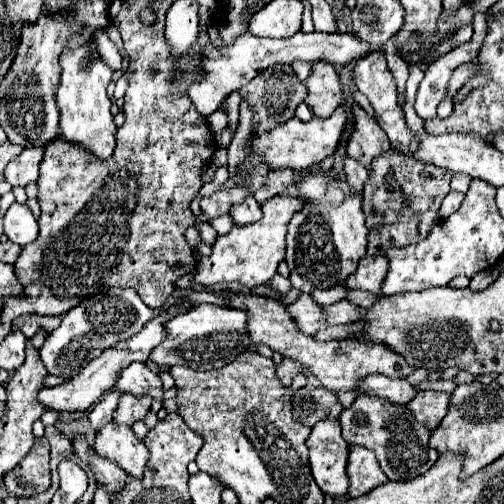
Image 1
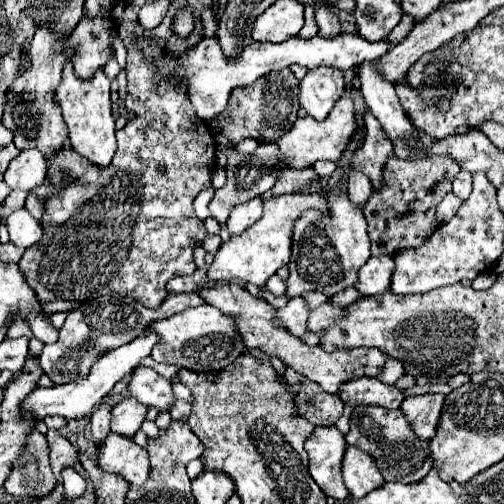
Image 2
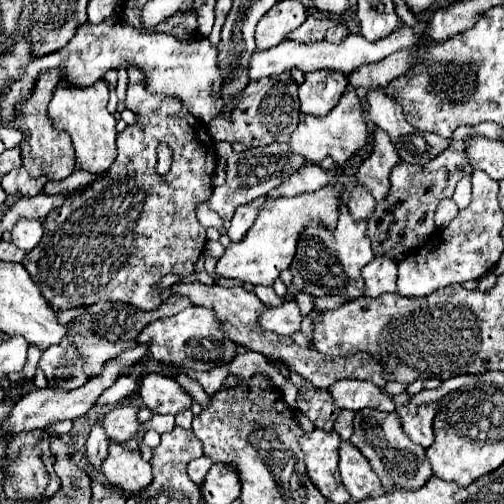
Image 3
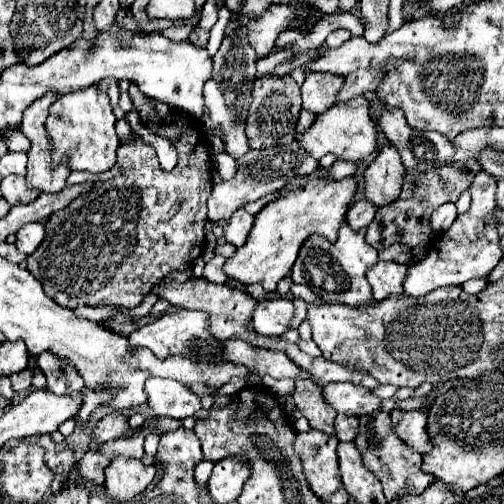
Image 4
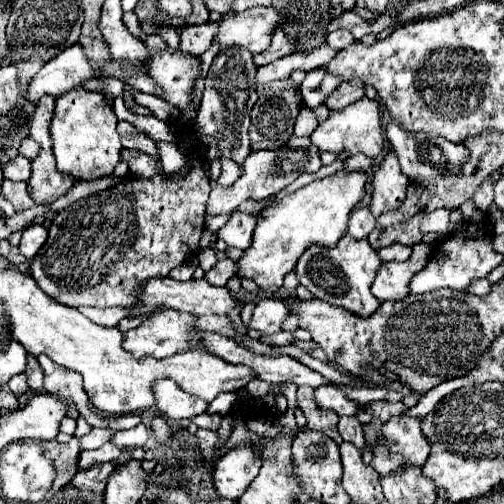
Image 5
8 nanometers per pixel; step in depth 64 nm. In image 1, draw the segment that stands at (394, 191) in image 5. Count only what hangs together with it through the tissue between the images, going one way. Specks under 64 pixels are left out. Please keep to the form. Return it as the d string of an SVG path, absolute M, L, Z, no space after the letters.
M354 106L354 122L356 128L348 142L348 156L370 170L372 160L390 150L388 136L384 136L380 124L372 116L368 116L360 106Z

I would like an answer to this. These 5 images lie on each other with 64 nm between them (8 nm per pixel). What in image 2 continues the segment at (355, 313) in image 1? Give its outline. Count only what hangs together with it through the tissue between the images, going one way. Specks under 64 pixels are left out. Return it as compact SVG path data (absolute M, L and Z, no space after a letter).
M322 304L322 306L318 306L318 308L314 308L314 310L310 312L310 318L308 318L308 322L306 322L306 330L308 330L308 332L318 332L318 330L322 330L324 326L332 324L332 320L336 320L342 312L344 312L344 308L340 308L340 306Z

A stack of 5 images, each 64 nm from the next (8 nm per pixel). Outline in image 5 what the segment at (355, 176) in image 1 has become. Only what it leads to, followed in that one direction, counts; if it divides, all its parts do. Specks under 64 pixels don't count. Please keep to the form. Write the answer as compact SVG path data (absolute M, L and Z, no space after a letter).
M358 208L352 212L350 216L350 226L348 226L348 234L354 238L354 240L364 240L368 238L368 234L372 232L372 228L376 226L376 220L374 216L370 214L368 208Z

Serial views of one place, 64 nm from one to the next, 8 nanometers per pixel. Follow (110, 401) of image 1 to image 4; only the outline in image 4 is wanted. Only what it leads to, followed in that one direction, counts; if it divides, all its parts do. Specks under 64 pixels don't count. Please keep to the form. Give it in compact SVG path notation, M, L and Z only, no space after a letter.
M90 444L86 456L78 462L78 474L82 480L92 482L94 486L100 486L104 482L104 470L110 460L106 456L100 456L96 452L96 448L98 448L98 444Z

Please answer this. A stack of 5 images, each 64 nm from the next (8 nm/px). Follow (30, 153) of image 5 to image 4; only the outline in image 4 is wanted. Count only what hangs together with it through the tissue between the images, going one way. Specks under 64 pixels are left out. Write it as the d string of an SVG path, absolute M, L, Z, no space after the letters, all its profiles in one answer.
M12 132L12 136L8 136L6 146L10 152L28 152L30 150L30 142L22 132Z

